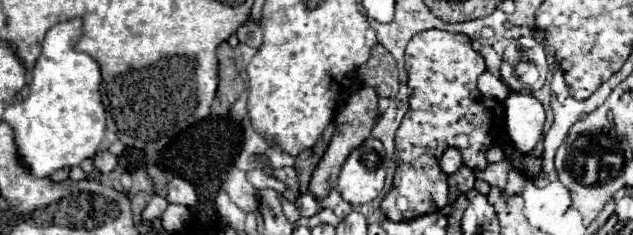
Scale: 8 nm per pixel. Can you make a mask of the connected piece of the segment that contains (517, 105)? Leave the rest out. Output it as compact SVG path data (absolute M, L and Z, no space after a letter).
M511 92L505 100L507 134L521 154L529 154L543 134L545 108L527 92Z

